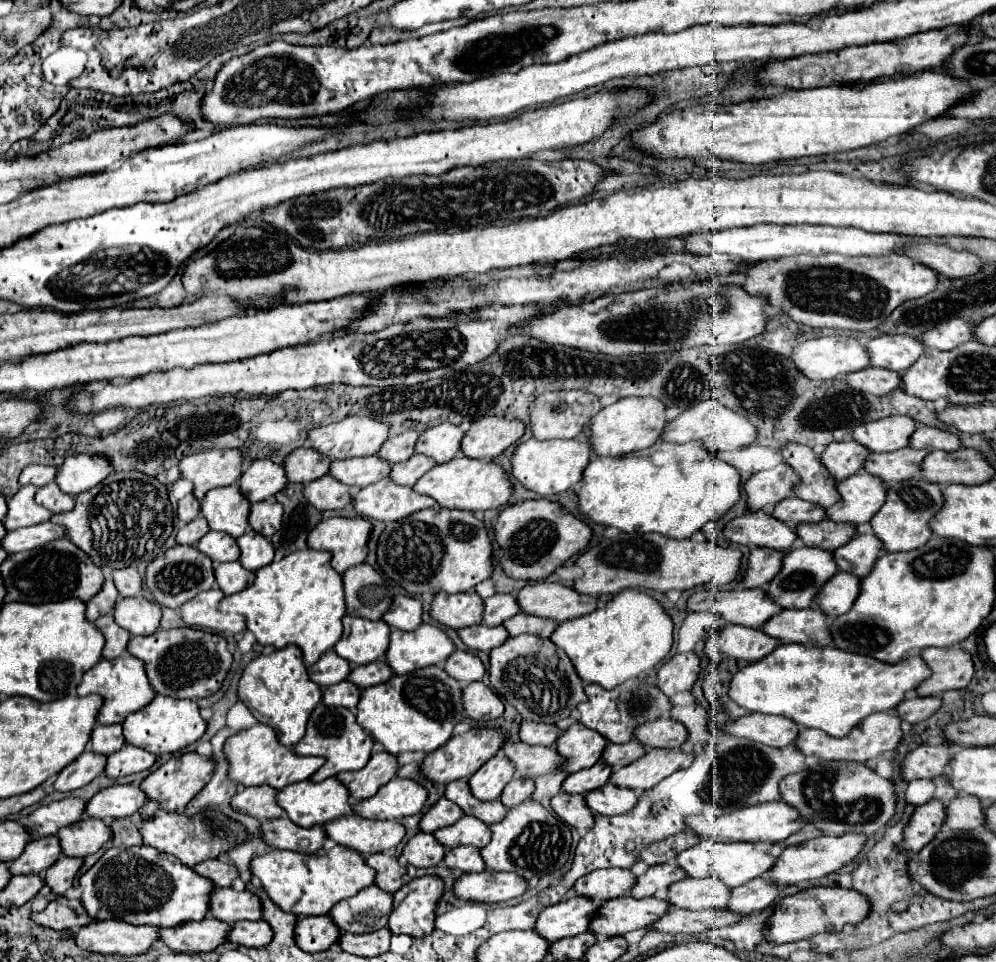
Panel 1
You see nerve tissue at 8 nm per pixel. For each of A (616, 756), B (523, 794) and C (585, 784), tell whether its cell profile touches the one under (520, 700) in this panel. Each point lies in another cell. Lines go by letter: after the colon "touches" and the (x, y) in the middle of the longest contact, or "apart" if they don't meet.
A: apart
B: apart
C: apart

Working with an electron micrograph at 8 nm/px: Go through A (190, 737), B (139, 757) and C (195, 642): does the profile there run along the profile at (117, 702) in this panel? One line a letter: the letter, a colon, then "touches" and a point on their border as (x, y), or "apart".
A: touches (138, 709)
B: apart
C: touches (144, 670)

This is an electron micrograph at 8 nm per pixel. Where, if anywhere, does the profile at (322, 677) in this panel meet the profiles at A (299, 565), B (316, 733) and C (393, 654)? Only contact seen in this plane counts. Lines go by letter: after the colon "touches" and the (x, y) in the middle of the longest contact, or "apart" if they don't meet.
A: touches (319, 656)
B: apart
C: apart

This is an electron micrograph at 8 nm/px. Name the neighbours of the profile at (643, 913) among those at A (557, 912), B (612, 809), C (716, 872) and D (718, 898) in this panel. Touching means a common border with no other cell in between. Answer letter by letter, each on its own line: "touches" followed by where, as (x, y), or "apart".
A: touches (592, 918)
B: apart
C: apart
D: touches (664, 901)

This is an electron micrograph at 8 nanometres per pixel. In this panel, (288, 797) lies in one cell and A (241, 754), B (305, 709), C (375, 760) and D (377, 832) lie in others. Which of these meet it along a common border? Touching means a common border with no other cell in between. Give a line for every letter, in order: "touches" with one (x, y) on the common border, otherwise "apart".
A: touches (293, 783)
B: apart
C: touches (343, 785)
D: touches (337, 817)

